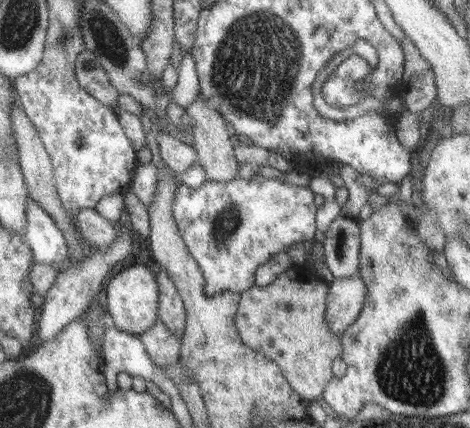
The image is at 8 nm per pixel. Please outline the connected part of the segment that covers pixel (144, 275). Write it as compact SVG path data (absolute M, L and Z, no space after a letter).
M128 264L119 274L108 280L106 286L106 310L113 318L118 330L131 335L140 336L152 328L158 321L158 289L154 272L144 264Z

